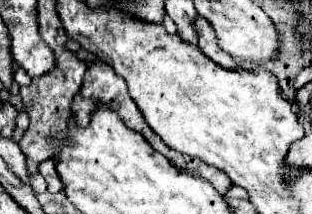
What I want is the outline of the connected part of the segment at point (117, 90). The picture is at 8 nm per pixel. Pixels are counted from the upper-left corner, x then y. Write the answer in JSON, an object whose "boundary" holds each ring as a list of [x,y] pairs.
{"boundary":[[[95,61],[95,63],[89,65],[87,75],[85,75],[85,79],[83,79],[83,87],[81,87],[81,91],[77,93],[77,97],[75,97],[73,103],[71,103],[71,109],[73,109],[73,113],[75,113],[75,121],[85,127],[87,121],[83,121],[83,115],[89,117],[89,115],[93,113],[93,109],[95,109],[97,103],[107,105],[107,107],[111,107],[113,111],[117,111],[117,115],[123,119],[123,123],[125,123],[127,127],[131,127],[133,131],[141,133],[141,135],[153,145],[153,149],[155,149],[155,133],[151,131],[151,127],[149,127],[147,121],[143,119],[139,107],[137,107],[135,101],[131,99],[131,95],[129,95],[129,91],[127,91],[127,83],[125,83],[107,63],[103,63],[103,61]]]}

